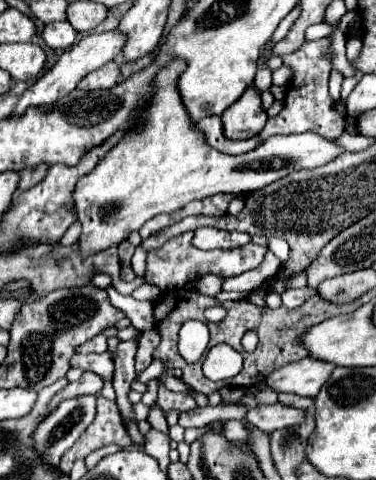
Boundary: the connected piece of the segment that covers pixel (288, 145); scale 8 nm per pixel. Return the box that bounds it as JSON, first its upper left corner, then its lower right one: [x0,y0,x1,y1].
[73,59,343,257]

